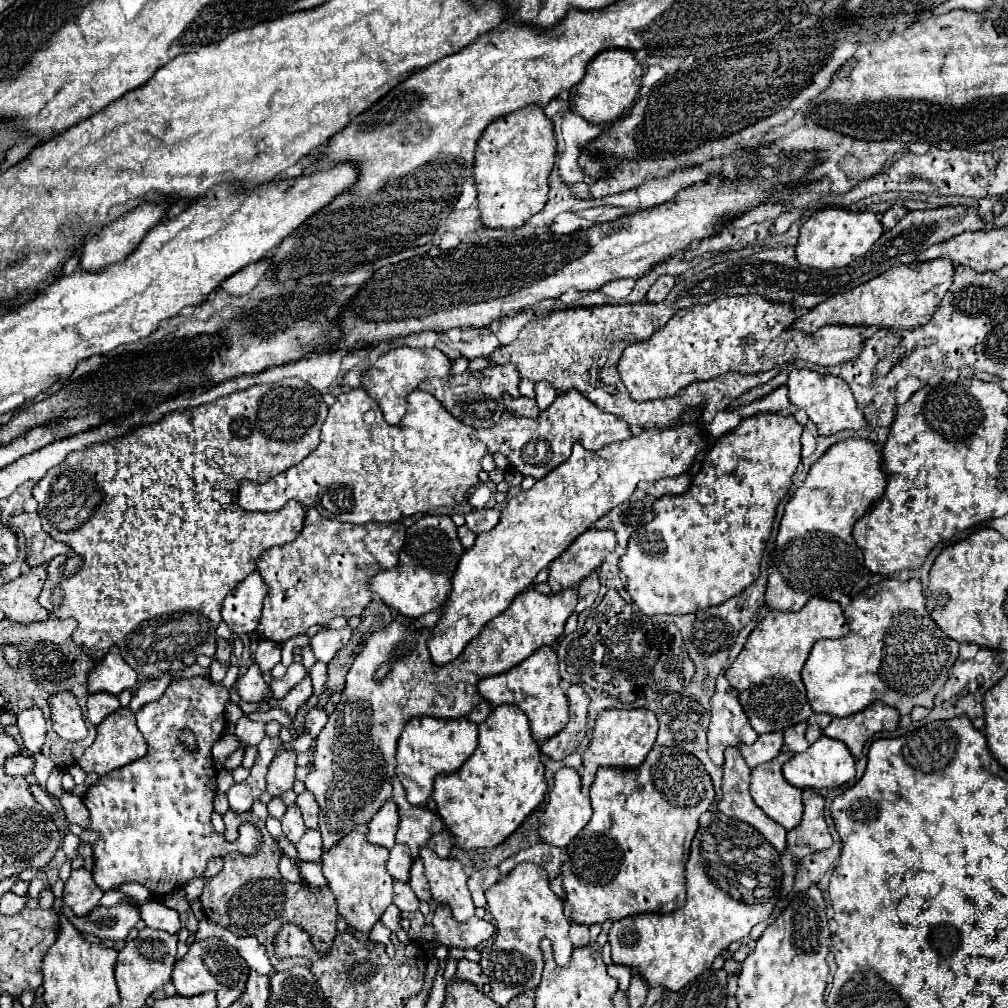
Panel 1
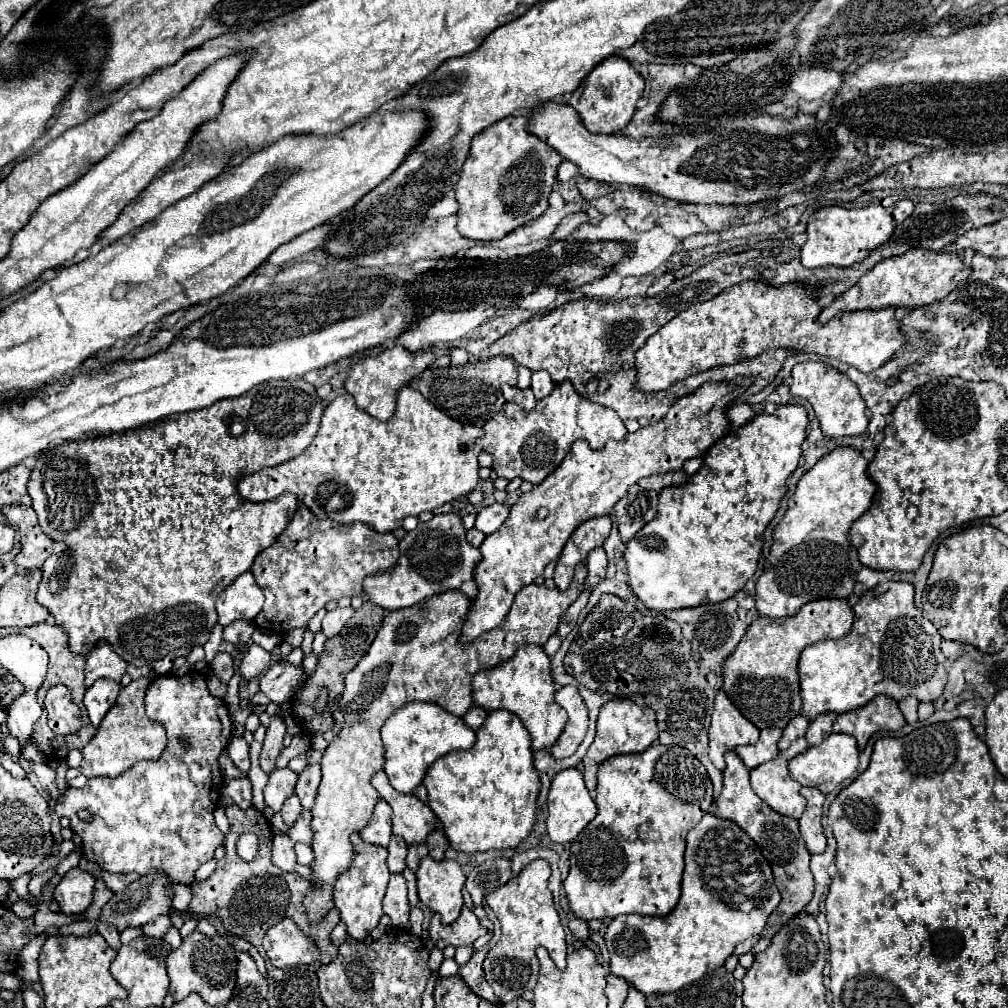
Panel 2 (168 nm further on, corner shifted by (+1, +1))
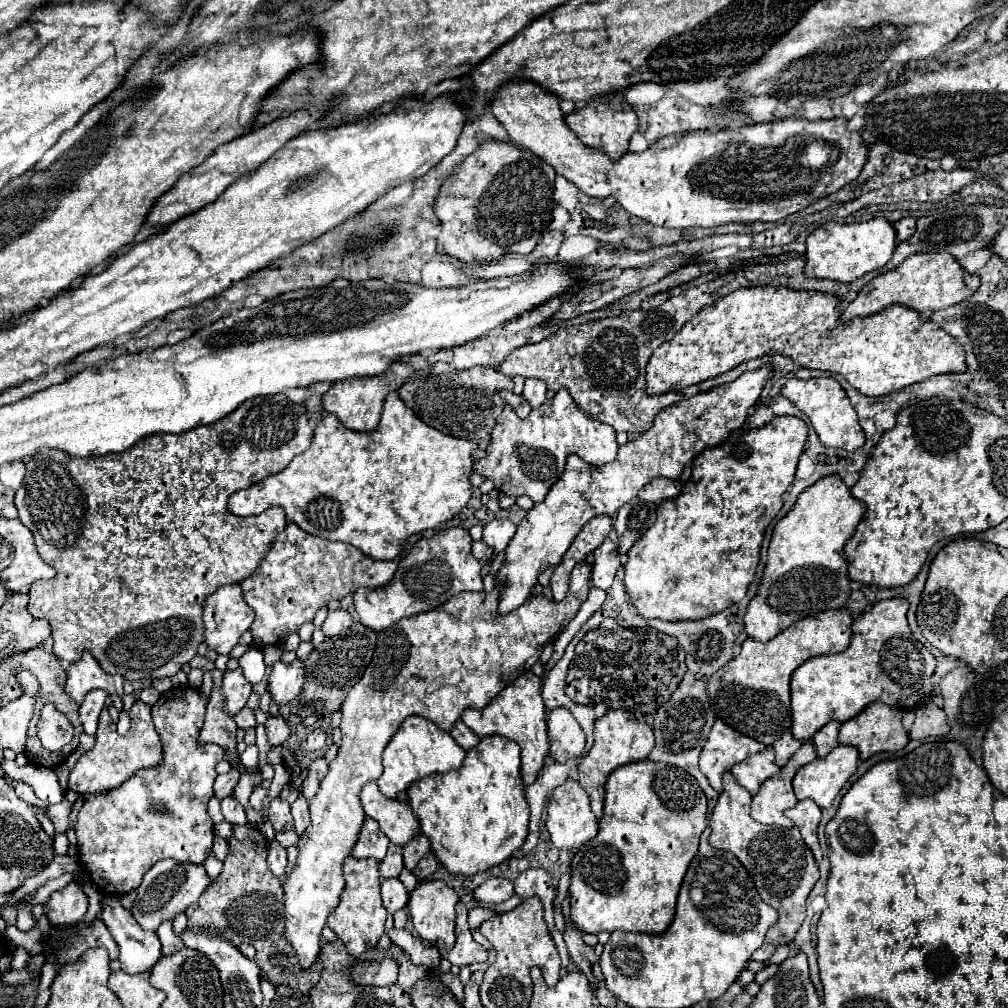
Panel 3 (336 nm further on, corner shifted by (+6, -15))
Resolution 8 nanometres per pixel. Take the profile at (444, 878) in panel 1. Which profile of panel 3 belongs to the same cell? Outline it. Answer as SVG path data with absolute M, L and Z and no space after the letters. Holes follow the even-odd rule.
M442 880L420 882L410 894L408 910L412 916L414 930L430 944L442 940L448 948L454 946L454 906L458 896Z

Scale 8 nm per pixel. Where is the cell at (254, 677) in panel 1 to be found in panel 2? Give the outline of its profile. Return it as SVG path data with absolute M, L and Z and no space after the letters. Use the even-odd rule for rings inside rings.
M277 662L267 670L265 676L259 678L259 692L263 692L271 702L281 704L293 696L293 688L299 684L303 676L303 666L289 666Z

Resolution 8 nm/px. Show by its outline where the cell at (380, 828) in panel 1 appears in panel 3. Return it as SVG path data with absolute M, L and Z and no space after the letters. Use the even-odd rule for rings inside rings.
M372 818L364 820L364 826L360 830L358 842L352 850L354 858L376 858L382 860L386 856L386 848L388 848L388 838L378 830L378 824Z

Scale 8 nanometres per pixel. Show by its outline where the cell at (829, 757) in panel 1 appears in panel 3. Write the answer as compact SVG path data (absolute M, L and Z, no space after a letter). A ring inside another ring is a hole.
M836 746L826 758L802 766L794 776L794 792L798 800L810 798L820 808L830 808L842 786L858 768L858 750L854 746Z

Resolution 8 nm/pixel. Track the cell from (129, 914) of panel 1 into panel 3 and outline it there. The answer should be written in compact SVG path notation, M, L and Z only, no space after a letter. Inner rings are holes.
M160 860L158 864L154 864L146 872L146 876L144 876L140 888L138 888L138 898L136 898L136 904L132 908L132 914L144 930L156 932L156 928L162 922L174 920L176 914L180 914L188 906L196 904L198 898L206 892L206 888L210 884L212 884L212 878L208 876L204 864L186 864L186 862L176 862L176 860Z

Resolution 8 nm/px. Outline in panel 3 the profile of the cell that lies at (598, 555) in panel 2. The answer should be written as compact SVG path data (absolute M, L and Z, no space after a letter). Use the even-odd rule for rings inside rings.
M606 538L604 544L600 544L594 550L594 570L592 570L592 586L598 586L602 590L608 590L614 582L614 576L618 568L622 566L616 544Z

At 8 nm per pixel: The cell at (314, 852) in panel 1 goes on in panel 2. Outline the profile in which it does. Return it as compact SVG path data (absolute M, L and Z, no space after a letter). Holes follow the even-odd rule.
M303 810L301 816L297 818L295 826L287 832L287 836L293 840L293 842L303 842L303 844L311 844L311 812Z

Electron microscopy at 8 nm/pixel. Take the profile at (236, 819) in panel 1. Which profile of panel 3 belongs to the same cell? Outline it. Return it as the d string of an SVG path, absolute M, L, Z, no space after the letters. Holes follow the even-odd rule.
M250 824L234 826L234 836L230 842L230 856L224 860L222 874L216 878L216 882L202 894L202 898L186 910L188 924L192 928L212 928L230 940L232 944L252 944L258 952L256 962L264 972L264 978L268 978L272 984L286 984L290 988L302 988L302 992L310 992L310 988L316 986L322 964L316 962L308 972L302 972L298 964L278 968L272 962L276 954L284 954L286 958L294 956L292 946L282 936L284 932L284 892L282 882L268 870L266 862L266 838L260 830L252 828Z

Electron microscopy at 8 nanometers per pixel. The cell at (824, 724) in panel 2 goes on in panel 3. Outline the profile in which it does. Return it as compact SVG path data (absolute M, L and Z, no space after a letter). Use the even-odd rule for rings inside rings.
M830 722L830 724L826 724L824 728L820 728L816 732L812 742L814 742L816 750L818 750L818 756L826 756L832 748L838 746L838 728L840 728L838 722Z

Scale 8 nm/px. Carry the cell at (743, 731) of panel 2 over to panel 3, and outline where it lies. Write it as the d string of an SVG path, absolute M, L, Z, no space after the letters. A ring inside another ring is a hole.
M716 720L700 752L700 772L708 778L710 786L716 792L722 792L722 774L748 756L762 752L764 748L766 746L756 742L754 738L742 736L722 720Z

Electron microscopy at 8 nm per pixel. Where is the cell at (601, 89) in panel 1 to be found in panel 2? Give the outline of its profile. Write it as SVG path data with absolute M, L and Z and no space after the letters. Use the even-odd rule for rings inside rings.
M609 56L603 62L599 62L587 78L579 84L579 88L569 96L569 106L579 114L583 126L589 132L599 134L613 134L627 126L635 112L637 100L643 96L645 80L635 68L629 64L629 60L623 60L619 56Z

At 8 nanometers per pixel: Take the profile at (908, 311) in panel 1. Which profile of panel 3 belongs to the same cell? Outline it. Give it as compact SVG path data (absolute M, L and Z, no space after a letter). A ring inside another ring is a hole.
M920 252L920 254L906 258L898 268L884 272L884 274L876 276L872 282L868 282L858 292L856 300L850 302L850 306L844 310L842 322L850 322L856 316L864 318L864 316L876 314L890 304L904 304L920 314L930 314L930 312L948 308L948 306L960 302L962 298L968 298L978 286L980 286L980 278L976 274L966 272L958 264L958 260L954 256L950 256L948 252L932 252L932 254Z

